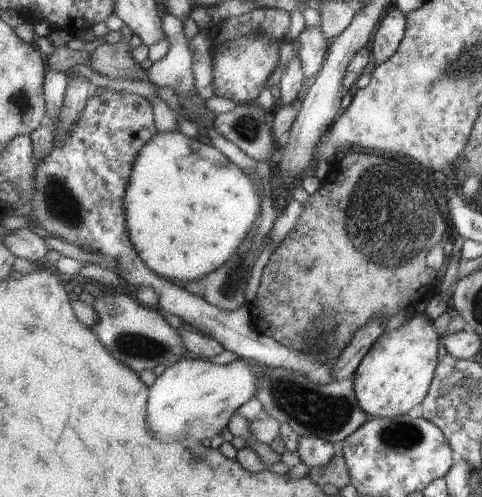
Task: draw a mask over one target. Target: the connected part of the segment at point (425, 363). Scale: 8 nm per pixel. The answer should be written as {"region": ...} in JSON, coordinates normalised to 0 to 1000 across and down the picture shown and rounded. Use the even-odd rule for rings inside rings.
{"region":[[[855,636],[840,654],[799,668],[790,680],[782,680],[776,692],[741,742],[734,746],[734,793],[747,825],[770,839],[820,839],[836,835],[859,821],[869,809],[878,807],[882,793],[888,789],[894,757],[898,757],[898,740],[907,732],[907,672],[894,664],[894,642],[878,640],[878,636]]]}

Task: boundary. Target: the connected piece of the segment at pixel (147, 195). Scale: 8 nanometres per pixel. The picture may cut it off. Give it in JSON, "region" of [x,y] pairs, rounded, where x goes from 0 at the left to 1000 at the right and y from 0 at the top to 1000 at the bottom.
{"region":[[[369,262],[355,266],[326,266],[317,272],[309,286],[301,288],[290,298],[278,328],[274,330],[272,354],[266,370],[266,384],[261,386],[261,419],[268,483],[290,521],[330,557],[346,563],[359,561],[365,565],[398,565],[415,561],[415,555],[429,553],[432,547],[446,545],[479,515],[481,507],[496,497],[496,491],[512,479],[517,463],[533,435],[533,388],[537,382],[529,378],[525,362],[515,350],[508,350],[490,330],[465,312],[465,308],[446,302],[446,296],[417,290],[411,280],[380,272]]]}

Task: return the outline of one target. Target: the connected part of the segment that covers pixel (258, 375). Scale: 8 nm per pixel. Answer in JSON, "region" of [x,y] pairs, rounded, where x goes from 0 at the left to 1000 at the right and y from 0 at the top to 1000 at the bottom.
{"region":[[[415,716],[409,722],[384,718],[342,738],[307,781],[305,833],[317,877],[330,885],[396,879],[415,889],[454,875],[492,821],[529,797],[533,771],[541,773],[546,765],[546,744],[544,732],[529,738],[496,718],[465,734],[438,730]]]}

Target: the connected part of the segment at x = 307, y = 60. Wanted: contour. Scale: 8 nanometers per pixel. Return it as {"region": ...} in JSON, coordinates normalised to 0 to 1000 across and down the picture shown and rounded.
{"region":[[[662,52],[631,54],[614,80],[620,80],[616,115],[624,133],[624,149],[629,149],[627,169],[631,159],[647,157],[666,139],[683,85],[670,76]]]}

